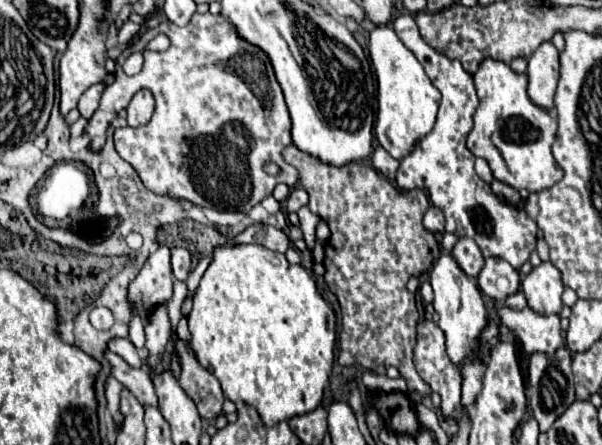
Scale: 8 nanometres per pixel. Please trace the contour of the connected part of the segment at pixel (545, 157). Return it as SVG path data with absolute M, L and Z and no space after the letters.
M486 58L474 74L474 84L480 104L474 114L474 128L468 134L468 150L490 164L496 180L516 190L538 192L556 184L564 176L550 152L558 122L550 110L528 98L528 76L514 72L500 60Z

